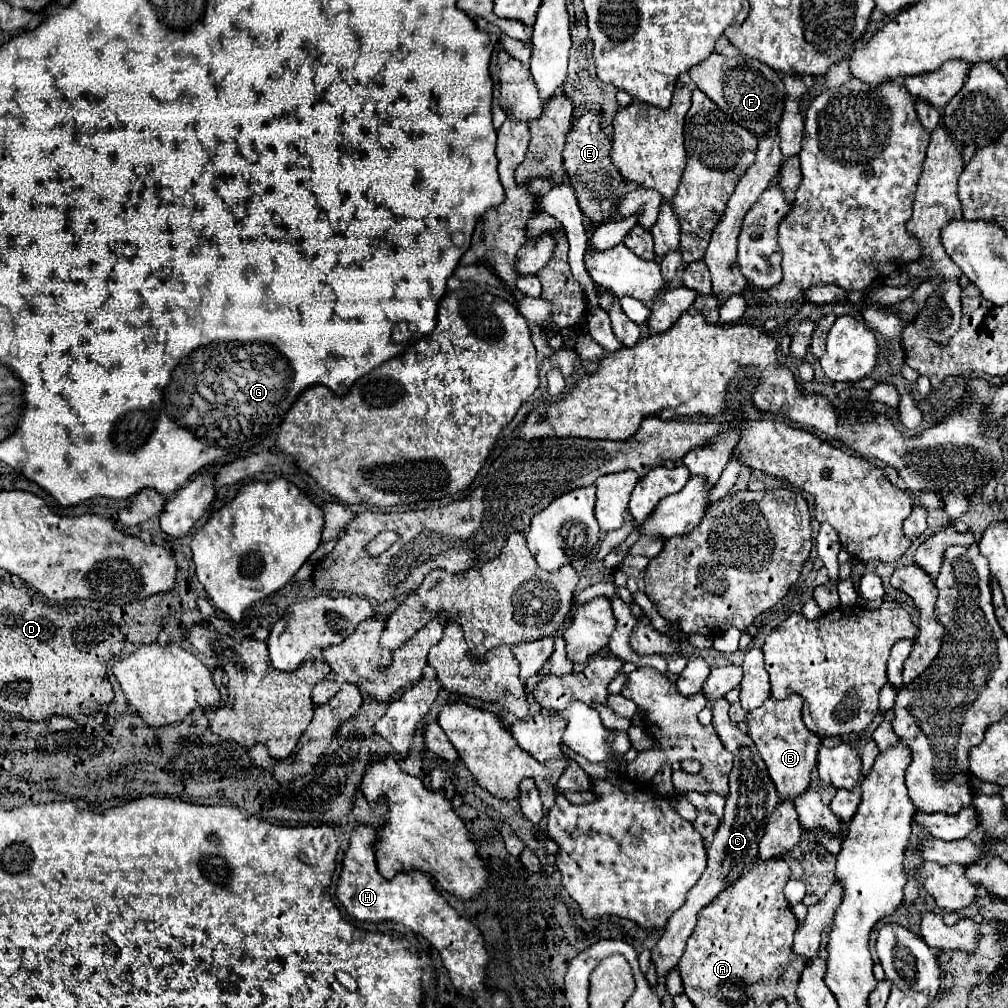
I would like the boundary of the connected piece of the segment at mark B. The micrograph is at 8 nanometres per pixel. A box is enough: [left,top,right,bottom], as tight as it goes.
[746,696,820,800]

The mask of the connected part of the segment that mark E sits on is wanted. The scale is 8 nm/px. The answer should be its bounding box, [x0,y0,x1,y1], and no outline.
[564,114,622,226]

